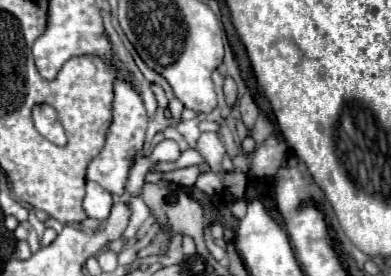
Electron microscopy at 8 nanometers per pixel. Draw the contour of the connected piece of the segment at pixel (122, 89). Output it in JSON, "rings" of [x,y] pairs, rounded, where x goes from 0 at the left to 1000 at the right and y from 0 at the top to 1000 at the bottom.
{"rings":[[[297,275],[292,370],[286,370],[286,442],[281,442],[281,464],[271,478],[271,522],[256,543],[256,558],[246,572],[235,572],[235,587],[225,594],[220,652],[251,659],[266,688],[276,688],[286,703],[312,703],[322,652],[327,652],[332,587],[358,551],[358,536],[368,522],[373,449],[379,449],[379,413],[373,413],[358,333],[348,319],[338,319],[317,275]]]}

